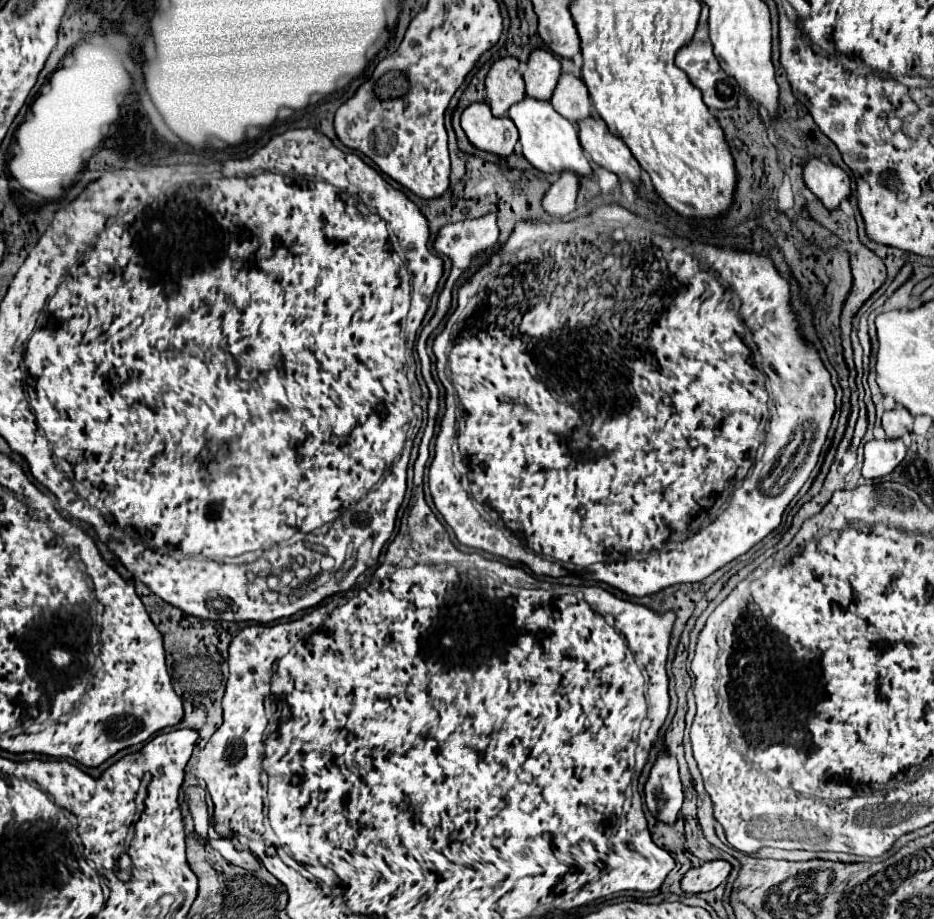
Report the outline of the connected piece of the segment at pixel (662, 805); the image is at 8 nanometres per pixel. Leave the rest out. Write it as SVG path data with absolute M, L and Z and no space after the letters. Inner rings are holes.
M658 751L656 755L648 781L644 785L644 801L648 811L656 819L668 825L672 825L678 819L684 793L678 777L676 757L670 755L668 751Z

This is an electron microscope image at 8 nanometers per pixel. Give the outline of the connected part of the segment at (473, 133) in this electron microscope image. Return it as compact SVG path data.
M470 103L460 117L460 125L472 145L482 151L508 157L514 153L518 129L508 117L494 117L486 103Z

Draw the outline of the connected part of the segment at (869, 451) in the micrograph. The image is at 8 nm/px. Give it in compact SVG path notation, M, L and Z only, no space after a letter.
M872 439L864 445L864 467L862 475L866 479L880 479L892 473L906 455L906 445L902 439Z

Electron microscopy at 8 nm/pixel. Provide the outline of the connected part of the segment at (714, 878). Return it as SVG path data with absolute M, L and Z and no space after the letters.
M708 861L698 867L692 867L682 875L680 889L688 895L710 891L728 879L730 869L732 867L726 861Z

